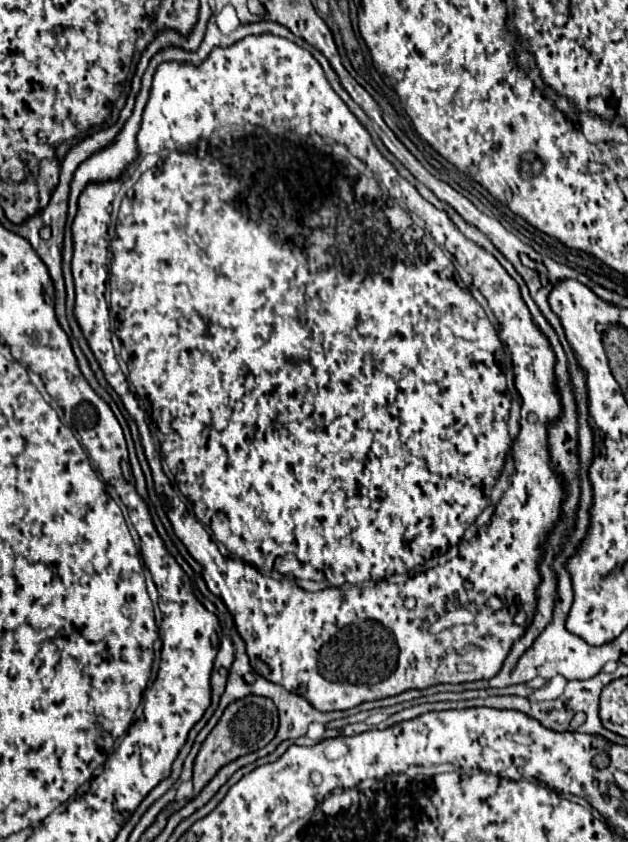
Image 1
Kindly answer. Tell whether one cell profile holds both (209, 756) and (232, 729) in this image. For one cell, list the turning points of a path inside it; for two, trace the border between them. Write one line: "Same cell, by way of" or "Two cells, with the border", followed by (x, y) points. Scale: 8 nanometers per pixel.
Same cell, by way of (207, 752)

